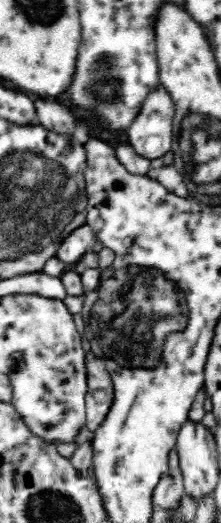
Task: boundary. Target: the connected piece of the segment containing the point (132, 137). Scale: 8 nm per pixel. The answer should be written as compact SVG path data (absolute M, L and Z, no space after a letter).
M162 87L143 102L140 114L126 132L125 141L139 155L150 160L170 152L177 133L172 128L172 99Z

